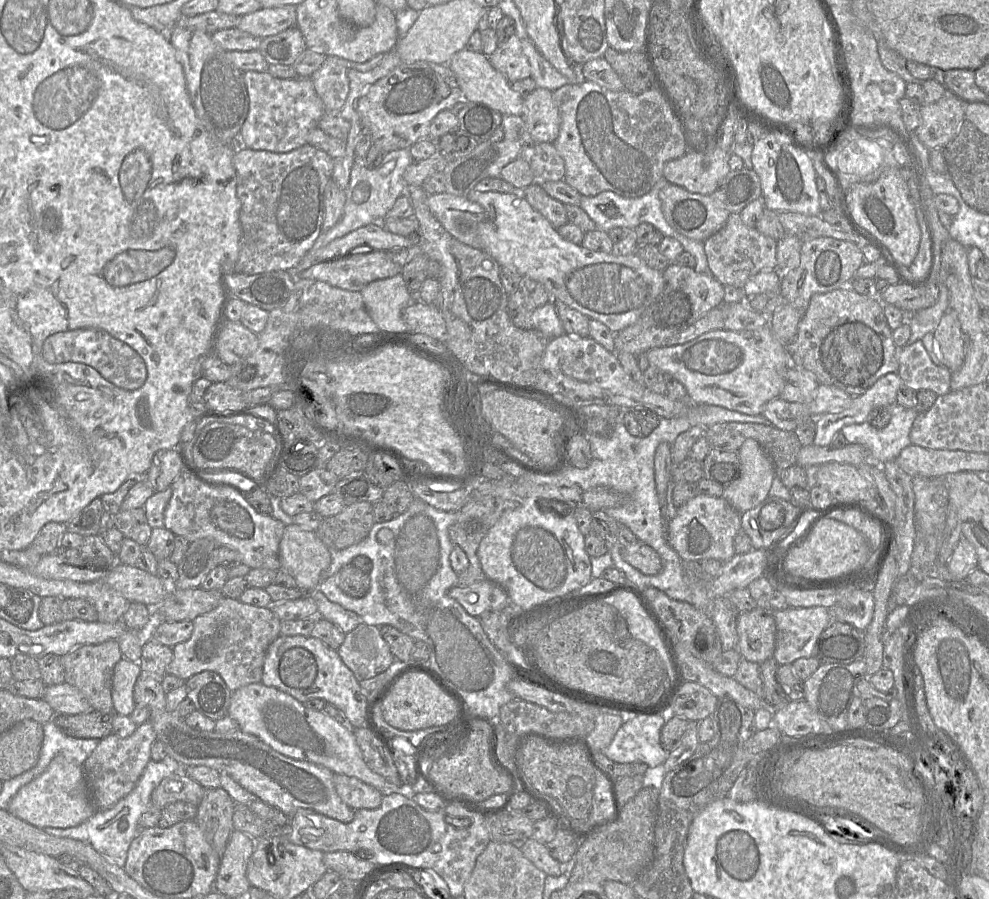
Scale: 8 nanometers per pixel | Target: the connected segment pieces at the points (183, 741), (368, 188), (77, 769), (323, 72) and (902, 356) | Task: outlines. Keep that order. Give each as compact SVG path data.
M143 672L134 686L134 701L150 709L149 721L157 740L163 743L167 755L183 767L206 766L227 774L258 799L289 816L301 809L311 809L343 823L354 819L355 810L346 805L337 794L333 782L334 773L328 768L287 757L256 736L241 730L220 733L191 728L176 712L166 709L166 693L160 680Z
M409 148L386 153L381 165L376 169L369 169L365 166L364 161L357 160L351 168L342 217L333 227L322 231L303 259L294 268L287 271L289 271L291 275L297 276L299 273L318 263L319 250L326 247L333 240L343 237L358 228L374 223L381 223L398 197L406 193L406 184L403 180L403 174L406 168L413 162L414 160Z
M62 754L55 756L42 774L24 785L14 795L7 811L42 830L75 827L96 813L83 767L68 761Z
M378 54L364 63L356 63L336 56L327 56L320 68L310 76L326 112L339 113L345 105L350 90L348 79L350 70L370 71L383 58L384 54Z
M921 340L899 349L897 374L903 385L915 390L930 390L937 396L950 391L952 372L933 363Z

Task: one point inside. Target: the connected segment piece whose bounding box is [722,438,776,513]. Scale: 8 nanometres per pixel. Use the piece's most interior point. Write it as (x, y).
(752, 487)

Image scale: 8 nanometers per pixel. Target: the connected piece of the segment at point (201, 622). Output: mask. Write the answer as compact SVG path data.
M224 597L215 609L192 622L191 637L172 647L173 659L166 668L166 675L186 681L203 671L216 672L232 692L249 684L262 683L267 649L281 635L281 620L270 607L254 607Z

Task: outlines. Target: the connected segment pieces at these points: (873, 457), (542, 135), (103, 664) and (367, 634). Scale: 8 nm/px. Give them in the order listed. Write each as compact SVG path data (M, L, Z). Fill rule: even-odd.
M895 404L885 427L876 428L865 421L844 426L841 432L848 443L864 446L871 461L884 464L895 460L911 444L910 432L917 415L915 408L908 409Z
M536 88L523 99L521 116L535 144L553 143L559 134L560 114L552 98L552 91Z
M117 640L84 645L61 657L64 668L65 682L77 688L86 698L92 710L113 714L112 678L115 665L122 659Z
M364 622L345 633L345 639L337 652L358 681L384 672L395 661L379 627Z

